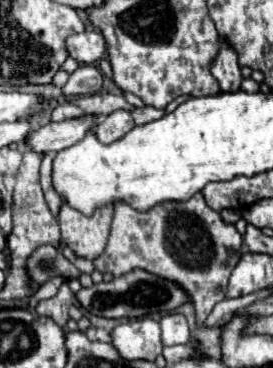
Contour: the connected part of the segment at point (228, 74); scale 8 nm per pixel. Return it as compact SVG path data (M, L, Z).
M223 38L219 44L219 52L211 62L211 72L217 78L223 92L235 92L241 86L243 76L241 76L239 64L237 64L237 52Z

